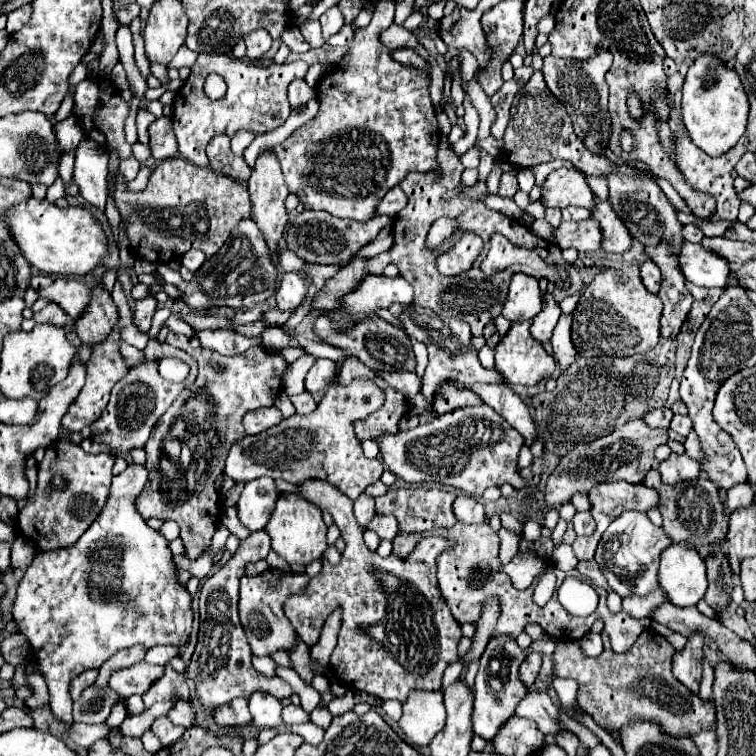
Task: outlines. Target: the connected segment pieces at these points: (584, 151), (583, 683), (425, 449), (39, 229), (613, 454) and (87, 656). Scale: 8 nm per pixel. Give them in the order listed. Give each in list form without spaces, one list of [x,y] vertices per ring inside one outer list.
[[[535,71],[533,77],[521,87],[523,93],[517,93],[511,105],[511,121],[507,125],[503,137],[503,157],[513,167],[535,167],[539,163],[547,163],[553,159],[569,159],[577,169],[583,169],[587,175],[593,177],[607,177],[609,173],[629,173],[633,177],[647,177],[657,181],[657,175],[651,171],[641,171],[631,165],[617,165],[609,161],[605,155],[591,153],[585,143],[575,135],[573,123],[563,107],[563,103],[547,89],[543,73]]]
[[[645,629],[627,653],[615,653],[609,635],[603,637],[603,653],[599,657],[583,657],[577,641],[559,641],[553,653],[553,671],[558,677],[573,677],[579,683],[579,705],[595,719],[599,727],[611,733],[621,745],[619,731],[635,721],[655,721],[663,733],[673,737],[693,737],[701,731],[715,729],[715,705],[703,701],[697,693],[677,681],[671,673],[675,647],[659,633]]]
[[[489,405],[455,409],[415,429],[379,435],[375,443],[389,471],[411,485],[435,481],[461,489],[473,497],[481,497],[487,487],[497,487],[501,483],[511,483],[513,487],[523,485],[517,473],[517,455],[525,439]]]
[[[29,199],[9,211],[7,223],[11,223],[11,235],[19,243],[27,261],[47,275],[87,275],[109,255],[109,239],[101,223],[85,207],[59,209],[53,203]]]
[[[635,419],[615,429],[611,435],[605,435],[603,439],[575,445],[567,455],[561,457],[559,465],[549,475],[547,487],[545,487],[545,505],[559,509],[563,503],[569,503],[575,493],[589,495],[593,487],[601,483],[609,483],[609,481],[623,479],[627,483],[641,483],[653,465],[655,449],[663,443],[667,443],[665,429],[649,429],[643,421]]]
[[[127,465],[127,469],[119,475],[113,477],[113,485],[111,485],[111,495],[103,507],[103,511],[99,513],[99,517],[93,521],[93,525],[83,533],[83,537],[79,537],[79,541],[71,547],[59,547],[59,549],[53,549],[53,551],[41,551],[35,555],[33,563],[27,567],[19,587],[17,587],[17,597],[15,597],[15,603],[13,603],[13,619],[19,623],[19,629],[21,633],[27,637],[29,645],[31,645],[31,651],[33,651],[33,657],[37,659],[37,665],[47,681],[47,687],[49,687],[49,695],[51,695],[51,713],[61,719],[65,723],[72,723],[72,705],[73,700],[69,692],[69,683],[73,677],[81,675],[83,671],[87,669],[95,669],[95,667],[101,667],[111,655],[115,655],[117,651],[121,649],[127,649],[127,647],[133,647],[133,645],[143,645],[145,649],[151,649],[155,645],[173,645],[173,647],[183,647],[189,639],[189,633],[191,633],[191,623],[193,623],[193,609],[191,609],[191,595],[187,591],[187,587],[183,583],[179,583],[179,571],[177,571],[177,565],[173,561],[173,553],[169,549],[169,541],[155,529],[151,529],[145,519],[137,513],[135,509],[135,499],[139,495],[139,491],[142,491],[149,479],[149,471],[145,465]]]

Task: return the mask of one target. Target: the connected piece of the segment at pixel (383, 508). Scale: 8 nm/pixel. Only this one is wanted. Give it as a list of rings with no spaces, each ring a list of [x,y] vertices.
[[[417,487],[417,489],[395,489],[395,491],[387,491],[385,495],[375,499],[375,511],[379,515],[393,515],[399,523],[399,533],[413,533],[413,531],[431,531],[431,529],[443,529],[443,527],[451,527],[455,525],[455,515],[451,511],[455,493],[437,489],[437,487],[429,487],[429,491]]]

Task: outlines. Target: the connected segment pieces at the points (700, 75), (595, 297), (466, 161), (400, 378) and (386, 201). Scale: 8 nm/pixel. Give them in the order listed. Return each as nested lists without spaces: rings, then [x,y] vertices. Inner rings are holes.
[[[705,53],[699,55],[687,71],[683,83],[681,109],[683,109],[683,123],[689,131],[691,141],[707,155],[719,157],[727,153],[731,147],[735,147],[739,137],[745,133],[749,99],[739,73],[725,61],[717,59],[715,55]]]
[[[639,267],[607,269],[595,275],[585,287],[573,311],[571,339],[583,357],[631,357],[651,351],[659,341],[661,299],[649,293],[639,277]]]
[[[471,147],[467,153],[463,153],[461,157],[461,163],[465,169],[475,169],[479,165],[479,149],[477,147]]]
[[[377,373],[377,377],[381,377],[387,385],[395,387],[395,391],[399,391],[401,395],[405,395],[407,399],[411,399],[415,393],[421,391],[421,383],[419,377],[415,373]]]
[[[393,187],[393,189],[387,191],[387,195],[377,203],[377,213],[379,213],[379,215],[391,215],[391,217],[395,217],[405,205],[407,205],[407,195],[403,193],[401,187]]]

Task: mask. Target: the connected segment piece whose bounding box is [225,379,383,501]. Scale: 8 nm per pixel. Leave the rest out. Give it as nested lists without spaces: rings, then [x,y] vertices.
[[[355,379],[351,385],[347,387],[339,387],[337,381],[331,383],[331,387],[325,391],[321,403],[317,405],[315,413],[311,415],[293,415],[289,419],[283,419],[281,425],[271,427],[267,433],[255,435],[255,437],[243,437],[241,441],[233,443],[225,461],[225,475],[231,477],[233,481],[253,481],[257,477],[273,477],[273,479],[285,479],[293,485],[303,483],[303,479],[327,479],[329,483],[335,483],[341,491],[345,491],[345,495],[349,499],[357,499],[367,485],[379,481],[381,473],[383,473],[383,465],[377,459],[367,459],[363,455],[361,449],[361,441],[357,439],[357,435],[353,433],[353,421],[355,419],[365,419],[369,413],[377,411],[383,405],[383,391],[367,381],[367,379]]]

